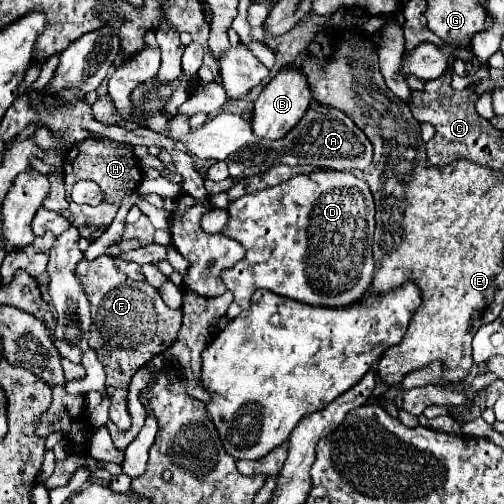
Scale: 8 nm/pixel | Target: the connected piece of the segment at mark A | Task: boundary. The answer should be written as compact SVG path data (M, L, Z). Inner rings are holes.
M312 103L312 107L306 111L306 115L300 119L300 123L288 131L282 139L268 141L256 137L252 131L250 119L244 119L242 115L232 113L232 117L226 117L226 129L224 135L192 135L188 129L188 119L176 115L168 123L170 137L174 141L182 141L190 153L194 153L198 159L208 161L224 161L232 177L238 177L244 173L244 169L260 167L260 165L294 165L294 167L328 167L328 169L354 169L364 171L372 163L374 147L370 139L356 127L356 123L340 109L324 107L320 103Z

